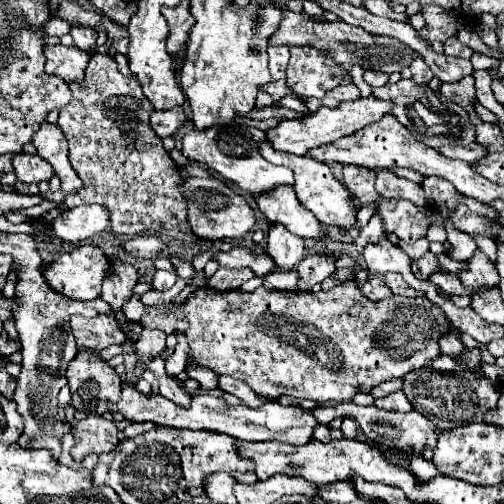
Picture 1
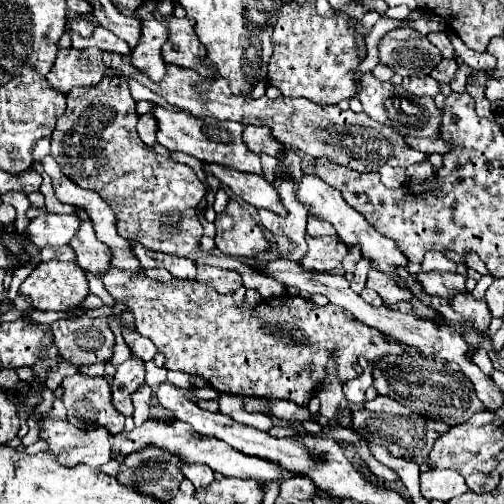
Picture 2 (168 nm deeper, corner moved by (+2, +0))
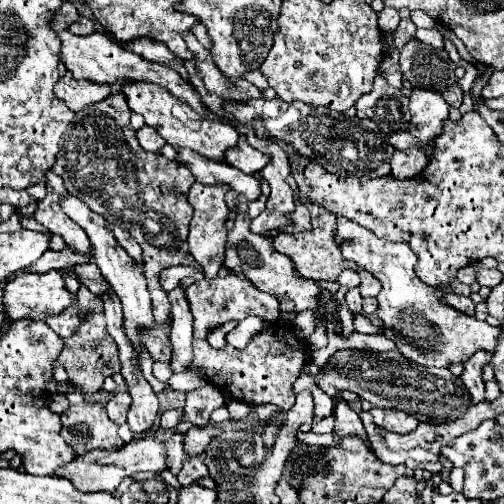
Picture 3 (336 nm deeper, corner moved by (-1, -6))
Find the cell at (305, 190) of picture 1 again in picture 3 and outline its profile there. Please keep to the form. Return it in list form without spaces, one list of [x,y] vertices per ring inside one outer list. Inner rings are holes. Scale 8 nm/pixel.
[[[338,218],[338,236],[342,246],[342,256],[350,262],[356,262],[360,268],[370,272],[382,284],[382,292],[378,294],[378,318],[382,320],[384,336],[390,338],[400,354],[420,366],[440,366],[450,368],[452,364],[464,364],[474,356],[474,352],[494,352],[496,338],[500,336],[500,328],[490,326],[488,322],[478,322],[472,316],[466,316],[450,306],[446,306],[440,296],[444,292],[440,288],[432,288],[424,284],[416,272],[416,256],[408,244],[388,242],[376,238],[366,228],[350,222],[348,218]]]

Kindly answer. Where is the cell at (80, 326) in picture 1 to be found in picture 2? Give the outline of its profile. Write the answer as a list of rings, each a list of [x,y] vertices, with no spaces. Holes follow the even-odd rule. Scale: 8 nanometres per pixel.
[[[71,318],[51,324],[59,354],[77,366],[109,360],[115,336],[105,318]]]

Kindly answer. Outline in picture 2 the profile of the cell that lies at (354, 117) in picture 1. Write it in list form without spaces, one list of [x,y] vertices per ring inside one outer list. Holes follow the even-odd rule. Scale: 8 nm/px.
[[[247,126],[243,132],[245,144],[251,152],[255,154],[269,154],[275,158],[283,158],[283,148],[281,142],[277,142],[271,134],[269,134],[269,126]]]

